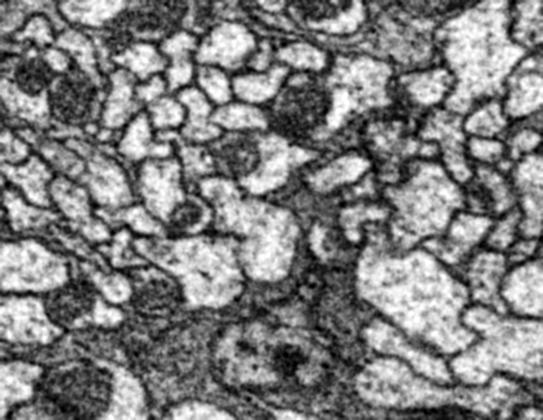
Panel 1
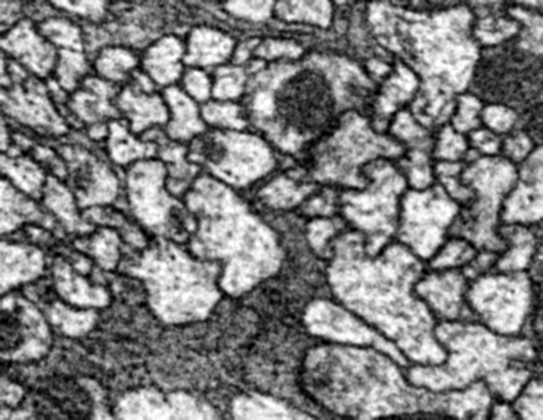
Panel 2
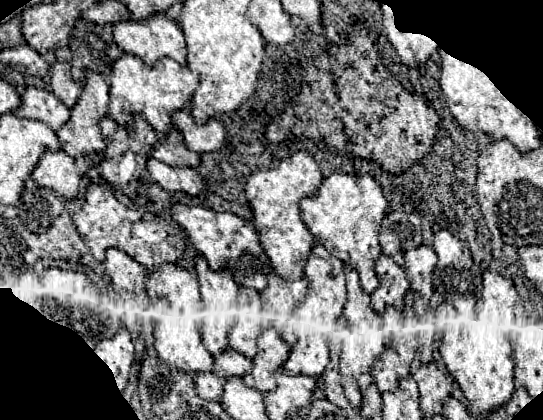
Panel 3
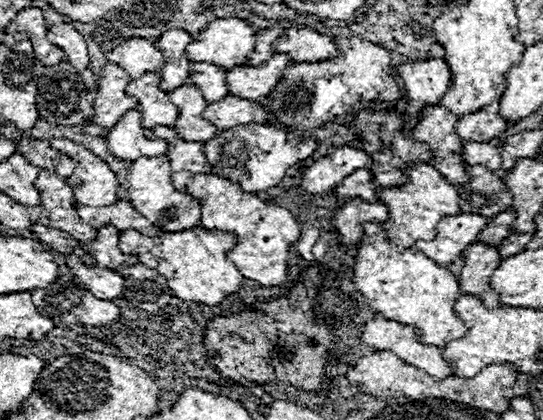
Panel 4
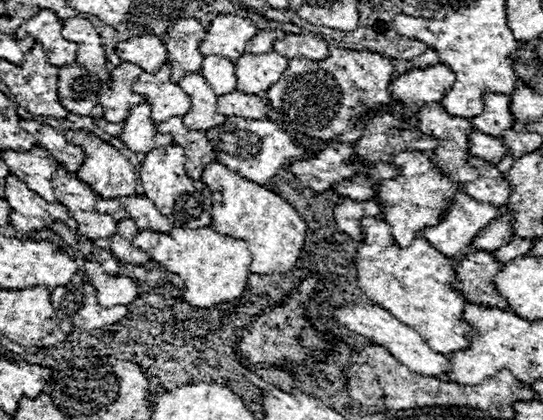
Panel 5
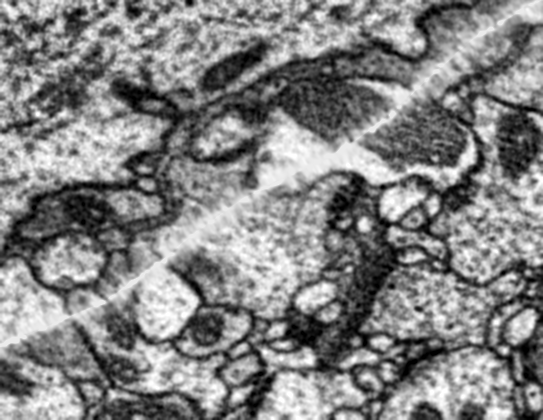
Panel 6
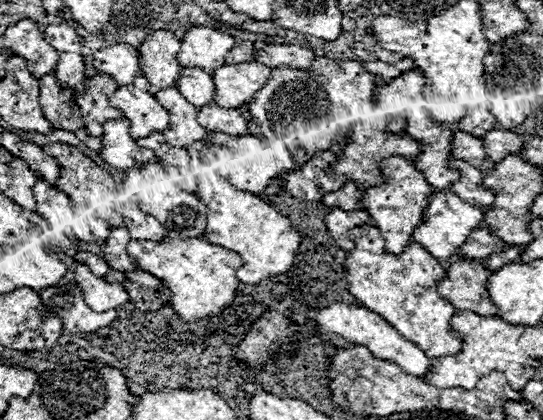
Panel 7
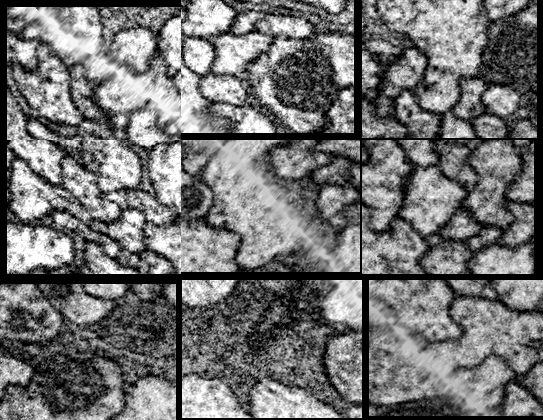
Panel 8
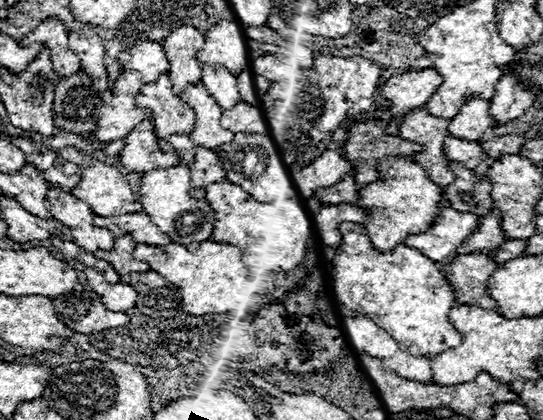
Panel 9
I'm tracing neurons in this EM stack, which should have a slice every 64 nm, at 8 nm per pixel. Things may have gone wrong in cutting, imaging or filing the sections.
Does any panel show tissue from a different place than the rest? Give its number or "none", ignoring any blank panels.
6

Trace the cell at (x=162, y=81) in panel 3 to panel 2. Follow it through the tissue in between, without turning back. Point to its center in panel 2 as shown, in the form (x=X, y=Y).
(x=374, y=210)

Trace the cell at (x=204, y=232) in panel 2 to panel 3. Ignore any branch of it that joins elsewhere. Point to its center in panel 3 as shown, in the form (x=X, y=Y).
(x=286, y=239)

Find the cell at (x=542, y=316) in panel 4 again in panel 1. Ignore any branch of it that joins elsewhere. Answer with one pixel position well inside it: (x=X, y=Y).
(x=524, y=348)

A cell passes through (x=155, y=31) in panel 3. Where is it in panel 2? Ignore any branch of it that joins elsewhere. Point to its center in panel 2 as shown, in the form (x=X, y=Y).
(x=426, y=216)

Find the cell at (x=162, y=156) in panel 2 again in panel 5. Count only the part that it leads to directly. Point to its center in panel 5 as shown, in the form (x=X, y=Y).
(x=199, y=153)

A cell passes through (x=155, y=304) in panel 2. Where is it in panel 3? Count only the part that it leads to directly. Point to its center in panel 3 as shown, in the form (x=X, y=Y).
(x=346, y=214)

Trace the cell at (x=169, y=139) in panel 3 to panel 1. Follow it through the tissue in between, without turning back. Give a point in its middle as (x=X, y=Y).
(x=368, y=189)

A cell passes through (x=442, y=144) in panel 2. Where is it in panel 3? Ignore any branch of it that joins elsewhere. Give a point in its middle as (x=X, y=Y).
(x=61, y=78)

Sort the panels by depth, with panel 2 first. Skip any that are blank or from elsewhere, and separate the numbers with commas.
2, 8, 7, 5, 9, 1, 4, 3

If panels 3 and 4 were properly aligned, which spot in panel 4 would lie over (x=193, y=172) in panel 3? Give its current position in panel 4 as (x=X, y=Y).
(x=337, y=183)

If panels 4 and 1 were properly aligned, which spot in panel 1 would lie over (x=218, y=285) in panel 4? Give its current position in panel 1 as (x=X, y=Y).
(x=230, y=288)

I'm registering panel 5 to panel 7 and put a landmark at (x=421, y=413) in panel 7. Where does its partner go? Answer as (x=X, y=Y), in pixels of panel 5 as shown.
(x=429, y=410)

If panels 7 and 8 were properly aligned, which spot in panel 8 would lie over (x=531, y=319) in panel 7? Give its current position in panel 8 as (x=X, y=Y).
(x=536, y=302)

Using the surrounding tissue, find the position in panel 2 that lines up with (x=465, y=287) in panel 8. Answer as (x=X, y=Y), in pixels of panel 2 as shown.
(x=452, y=310)

